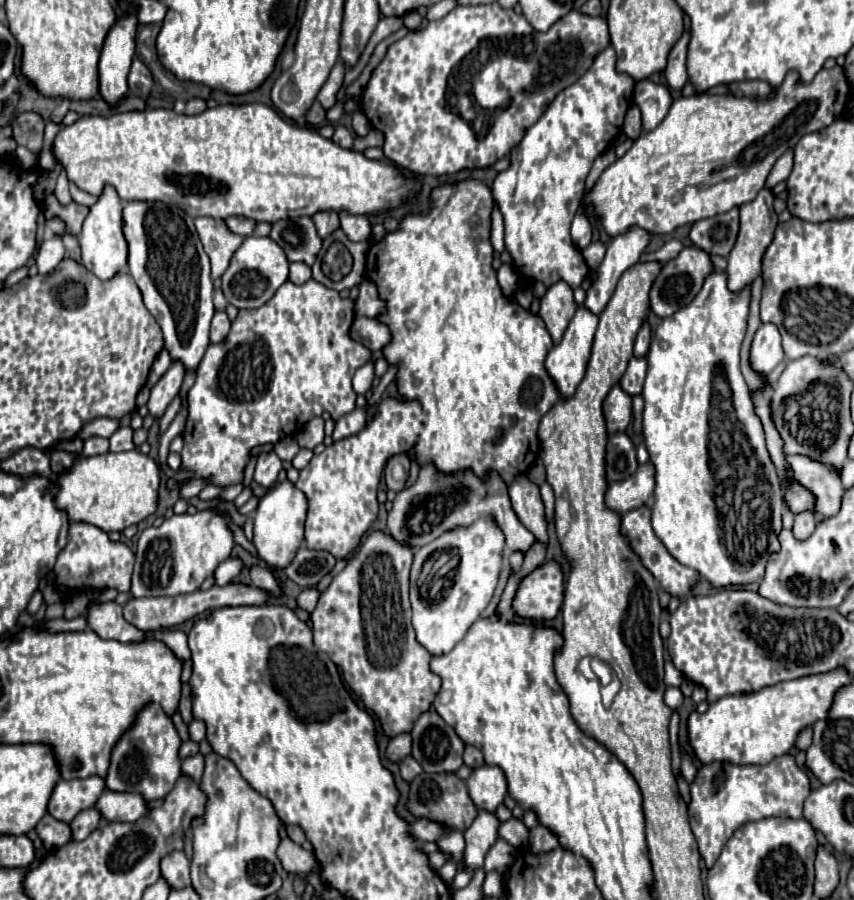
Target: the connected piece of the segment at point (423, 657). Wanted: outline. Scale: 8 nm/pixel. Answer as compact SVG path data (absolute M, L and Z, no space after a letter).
M370 533L346 569L330 581L328 589L320 595L318 605L312 611L314 645L342 669L346 685L360 697L366 709L378 717L386 737L396 737L400 733L412 731L416 719L430 709L440 689L440 677L434 675L428 667L432 655L416 641L414 627L410 623L412 609L408 601L408 575L412 555L414 549L400 545L388 533Z

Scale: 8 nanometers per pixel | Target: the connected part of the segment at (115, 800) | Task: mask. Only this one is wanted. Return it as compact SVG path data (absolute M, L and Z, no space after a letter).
M104 789L104 793L96 801L98 813L106 821L136 821L140 819L148 809L146 801L138 793L110 793L110 789Z

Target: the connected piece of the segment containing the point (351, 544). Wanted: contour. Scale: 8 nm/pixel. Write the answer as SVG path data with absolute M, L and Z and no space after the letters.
M388 397L378 403L376 413L372 415L370 423L366 423L362 431L332 443L320 455L314 455L304 469L300 469L300 477L294 485L308 499L308 517L306 517L306 533L304 533L304 541L308 549L322 549L338 559L352 555L352 551L360 545L364 533L378 517L376 493L386 461L396 453L410 453L410 449L416 445L420 431L422 431L422 405L418 401Z

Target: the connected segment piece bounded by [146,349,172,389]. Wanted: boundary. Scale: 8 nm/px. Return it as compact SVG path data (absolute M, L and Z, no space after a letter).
M162 349L162 351L160 351L160 355L156 357L154 365L152 365L150 375L148 375L148 381L146 381L146 387L148 387L148 389L152 389L152 387L158 383L158 379L168 371L170 363L172 363L172 359L170 359L168 351L166 351L166 349Z

